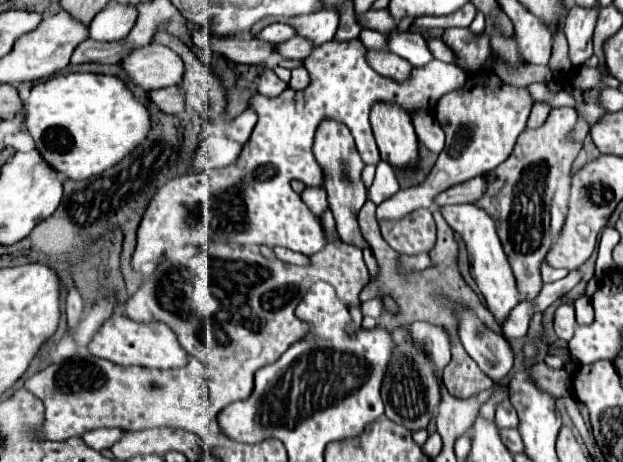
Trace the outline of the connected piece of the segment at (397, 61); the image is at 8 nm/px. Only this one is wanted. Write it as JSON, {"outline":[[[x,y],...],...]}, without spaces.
{"outline":[[[367,48],[367,54],[365,58],[369,60],[369,64],[381,74],[381,76],[389,76],[393,80],[399,80],[403,82],[409,72],[411,72],[411,64],[395,54],[391,54],[389,50],[373,50],[373,48]]]}

